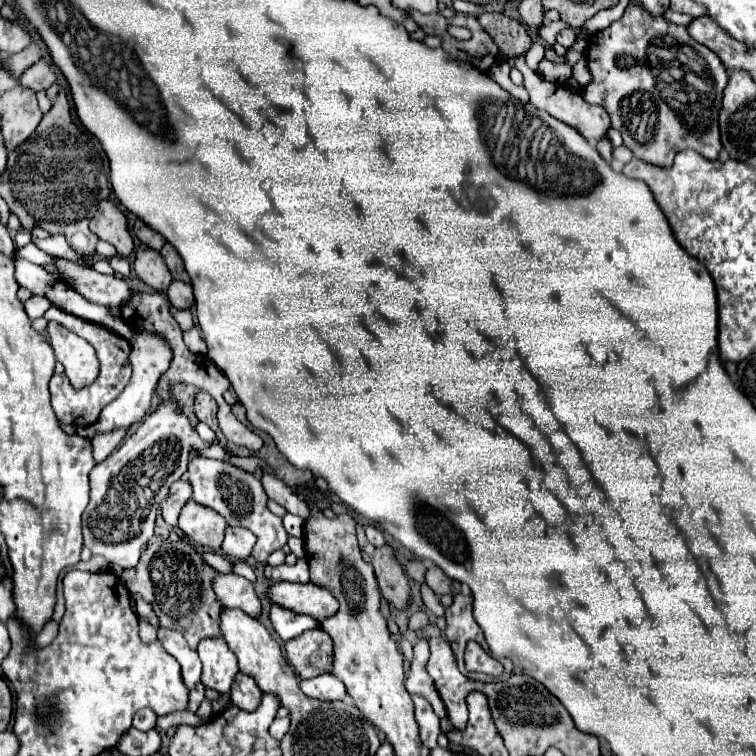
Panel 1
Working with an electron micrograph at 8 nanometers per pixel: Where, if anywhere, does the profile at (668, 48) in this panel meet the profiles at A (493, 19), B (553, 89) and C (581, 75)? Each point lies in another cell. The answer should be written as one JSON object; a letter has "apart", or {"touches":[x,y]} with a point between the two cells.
{"A":"apart","B":{"touches":[597,104]},"C":{"touches":[589,72]}}

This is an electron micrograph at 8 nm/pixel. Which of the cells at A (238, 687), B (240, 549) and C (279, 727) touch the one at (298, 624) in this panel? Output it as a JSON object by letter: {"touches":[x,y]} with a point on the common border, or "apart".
{"A":"apart","B":"apart","C":"apart"}

